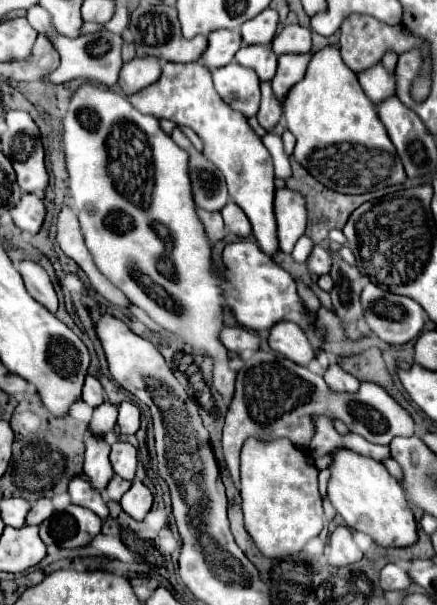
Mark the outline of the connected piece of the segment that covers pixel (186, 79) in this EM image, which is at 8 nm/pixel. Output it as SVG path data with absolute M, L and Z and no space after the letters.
M166 62L162 66L160 80L136 96L128 96L128 100L140 112L188 126L204 140L204 156L224 174L230 200L236 202L248 216L262 252L274 256L278 252L278 232L274 220L274 172L270 152L248 126L248 120L242 114L232 112L232 108L220 100L218 92L214 92L210 70L202 62Z

